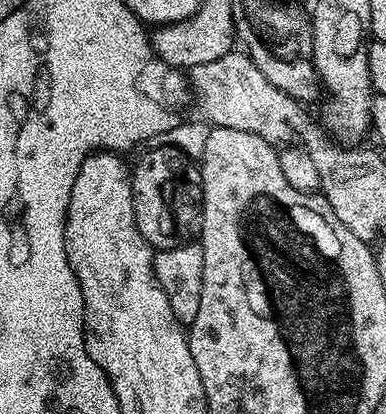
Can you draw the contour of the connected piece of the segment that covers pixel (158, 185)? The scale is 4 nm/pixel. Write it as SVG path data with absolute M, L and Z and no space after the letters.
M159 146L156 150L147 150L139 158L139 163L133 166L129 177L131 179L131 195L133 196L133 212L137 220L137 229L141 236L155 250L168 250L181 246L188 241L189 234L185 231L190 226L198 227L201 222L201 206L197 201L197 190L191 187L191 178L187 175L187 158L179 150L171 146Z

